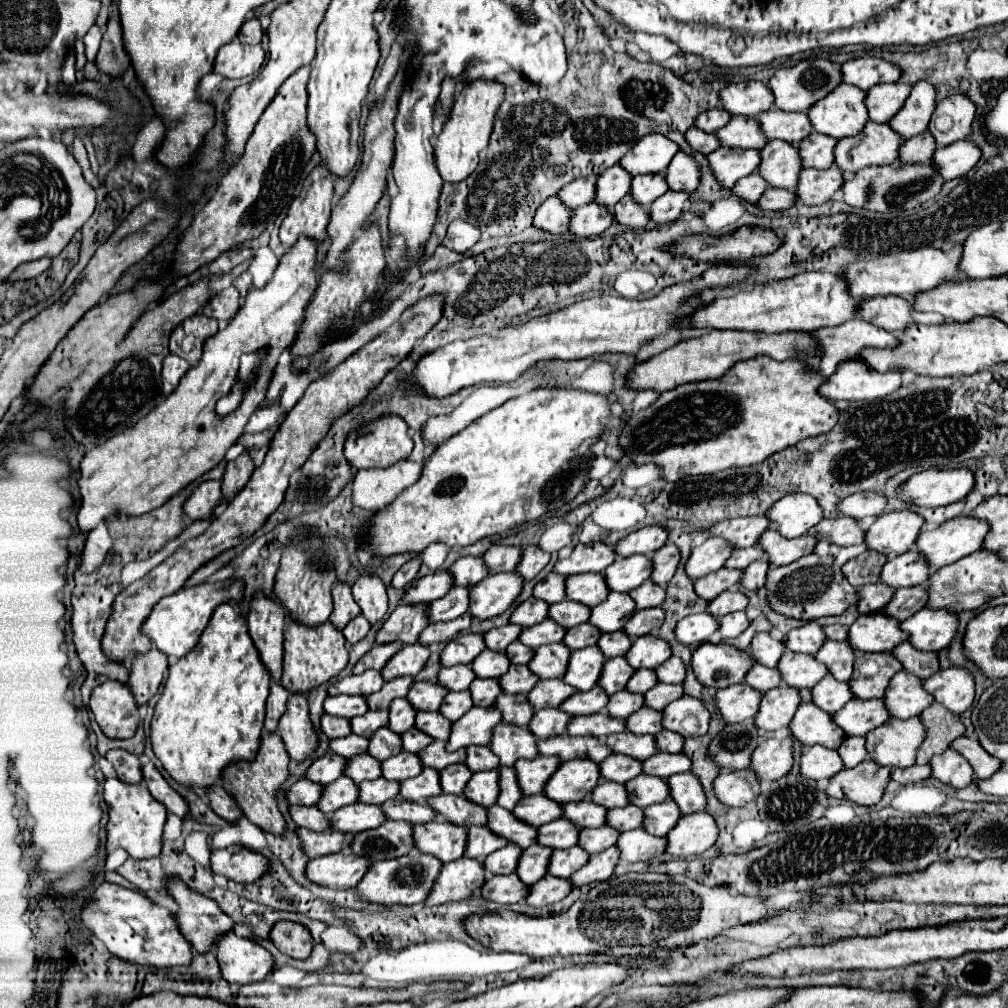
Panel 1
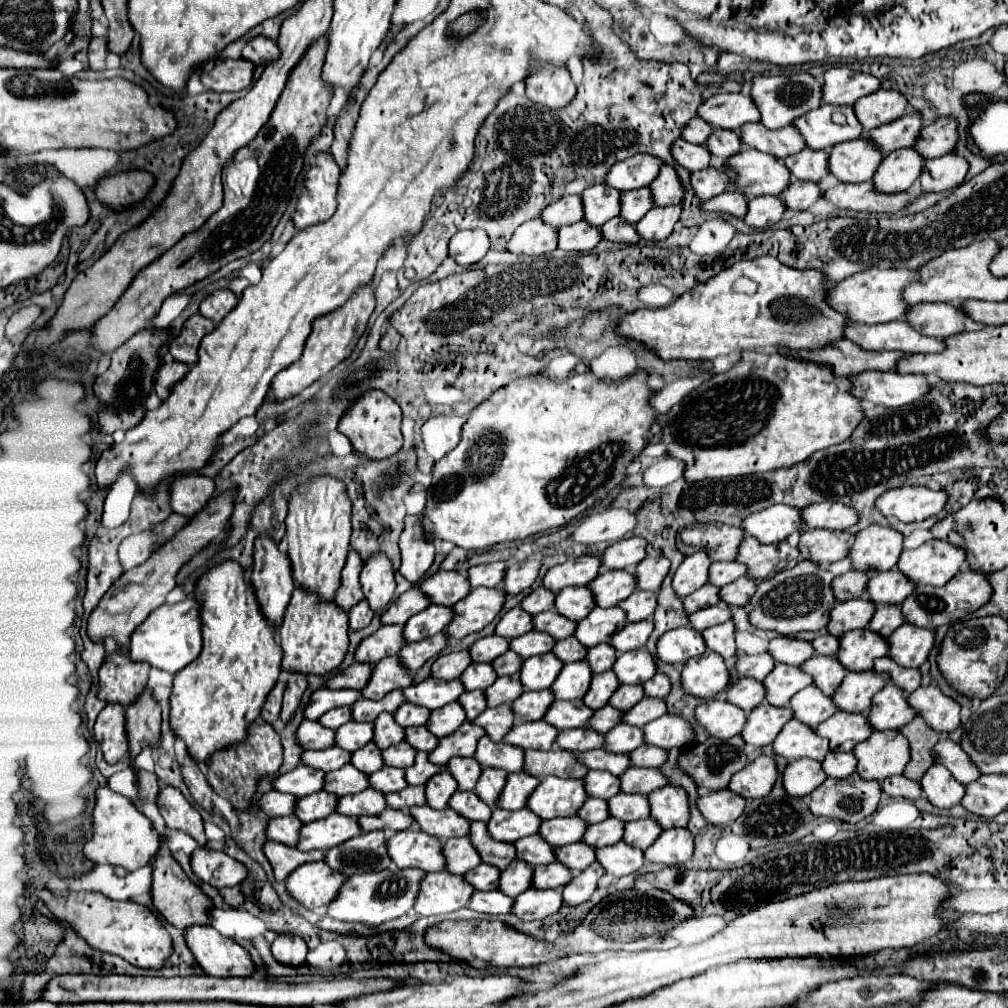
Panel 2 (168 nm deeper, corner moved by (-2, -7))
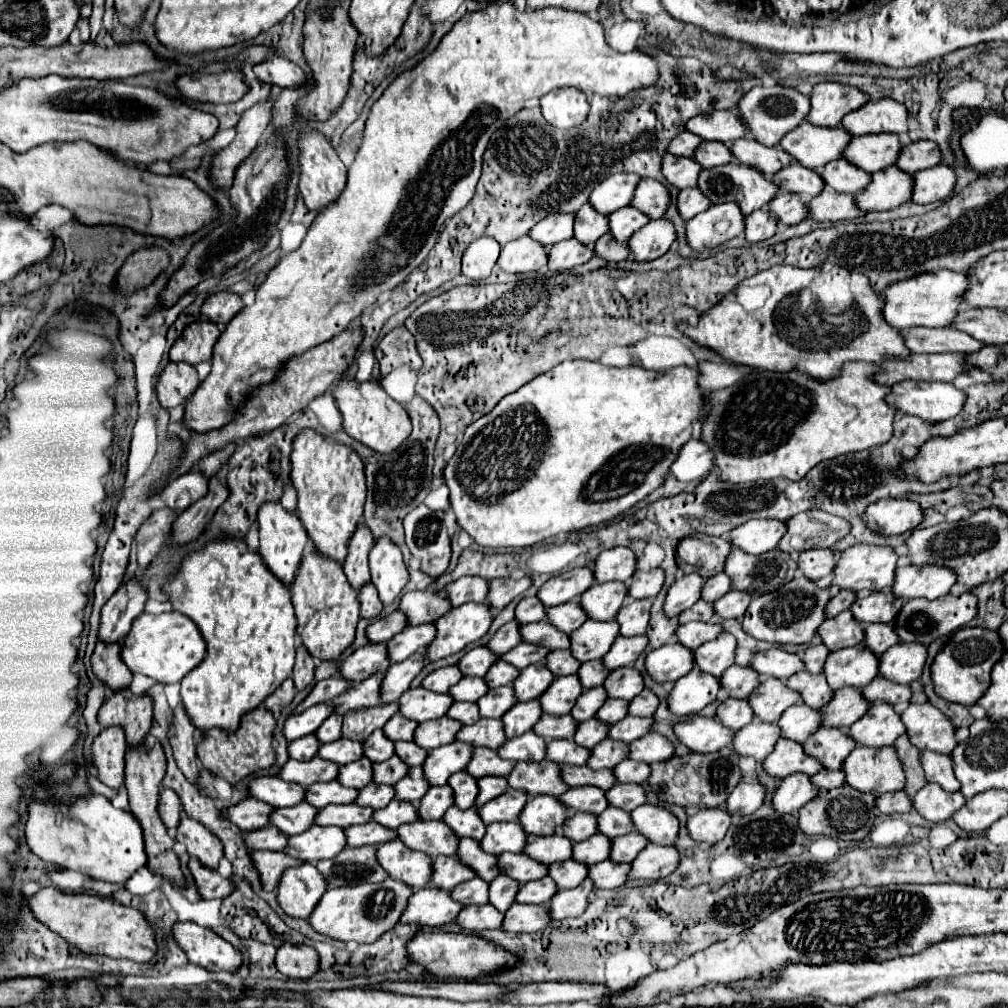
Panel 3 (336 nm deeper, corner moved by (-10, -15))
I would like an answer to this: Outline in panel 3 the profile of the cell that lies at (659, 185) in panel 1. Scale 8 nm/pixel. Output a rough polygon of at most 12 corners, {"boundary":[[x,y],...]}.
{"boundary":[[633,207],[609,215],[615,241],[627,239],[649,219]]}

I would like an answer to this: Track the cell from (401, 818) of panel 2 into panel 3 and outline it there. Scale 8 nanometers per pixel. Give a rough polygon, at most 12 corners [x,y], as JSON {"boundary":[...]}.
{"boundary":[[375,821],[345,829],[349,847],[379,845],[395,839],[395,831]]}

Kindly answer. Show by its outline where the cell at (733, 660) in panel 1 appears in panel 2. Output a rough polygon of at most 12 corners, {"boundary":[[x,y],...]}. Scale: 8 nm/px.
{"boundary":[[719,653],[693,657],[681,671],[685,693],[711,699],[727,689]]}

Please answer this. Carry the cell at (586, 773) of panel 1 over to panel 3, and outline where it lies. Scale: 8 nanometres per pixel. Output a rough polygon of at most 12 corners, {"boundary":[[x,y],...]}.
{"boundary":[[537,795],[519,815],[527,835],[553,835],[567,809],[559,799]]}

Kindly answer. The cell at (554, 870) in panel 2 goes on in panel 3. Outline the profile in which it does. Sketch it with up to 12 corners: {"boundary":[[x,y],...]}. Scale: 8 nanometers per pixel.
{"boundary":[[543,877],[523,883],[517,903],[541,905],[555,895],[555,883]]}

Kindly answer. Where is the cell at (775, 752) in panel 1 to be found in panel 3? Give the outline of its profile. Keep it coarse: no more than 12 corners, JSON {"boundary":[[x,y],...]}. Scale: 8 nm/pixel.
{"boundary":[[739,783],[727,797],[731,817],[755,813],[765,797],[761,783]]}

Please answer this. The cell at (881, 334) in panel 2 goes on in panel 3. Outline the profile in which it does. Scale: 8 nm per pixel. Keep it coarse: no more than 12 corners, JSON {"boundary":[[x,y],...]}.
{"boundary":[[955,327],[903,331],[913,353],[975,353],[983,347]]}

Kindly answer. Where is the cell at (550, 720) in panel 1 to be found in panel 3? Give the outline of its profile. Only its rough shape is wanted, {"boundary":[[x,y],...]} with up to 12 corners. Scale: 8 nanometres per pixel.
{"boundary":[[533,731],[507,739],[501,759],[543,761],[545,739]]}

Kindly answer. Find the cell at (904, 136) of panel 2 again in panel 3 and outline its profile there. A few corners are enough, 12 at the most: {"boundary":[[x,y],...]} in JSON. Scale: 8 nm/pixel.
{"boundary":[[861,135],[841,157],[867,173],[895,163],[897,135]]}

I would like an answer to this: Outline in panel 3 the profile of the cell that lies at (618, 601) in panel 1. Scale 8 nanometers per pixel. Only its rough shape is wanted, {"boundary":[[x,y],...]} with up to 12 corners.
{"boundary":[[585,621],[575,629],[571,655],[601,659],[619,635],[615,621]]}

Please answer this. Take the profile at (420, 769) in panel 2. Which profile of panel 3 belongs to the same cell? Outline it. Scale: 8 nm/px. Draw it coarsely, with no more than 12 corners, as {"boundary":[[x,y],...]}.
{"boundary":[[411,767],[395,783],[395,799],[417,805],[427,793],[423,769]]}

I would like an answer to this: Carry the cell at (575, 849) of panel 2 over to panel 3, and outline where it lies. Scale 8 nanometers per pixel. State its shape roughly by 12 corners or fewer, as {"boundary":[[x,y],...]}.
{"boundary":[[573,859],[553,863],[547,875],[557,889],[573,889],[587,877],[587,867]]}

